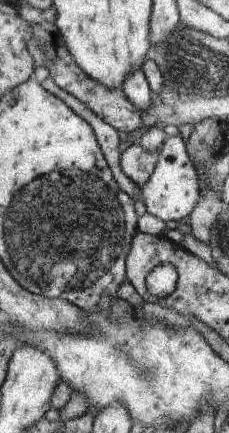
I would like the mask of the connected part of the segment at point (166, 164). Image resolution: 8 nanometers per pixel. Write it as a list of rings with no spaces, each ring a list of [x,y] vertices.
[[[179,135],[167,137],[159,150],[159,161],[149,182],[141,188],[141,198],[148,213],[159,217],[163,222],[179,222],[190,217],[201,197],[199,191],[199,173],[191,159],[185,141]]]

